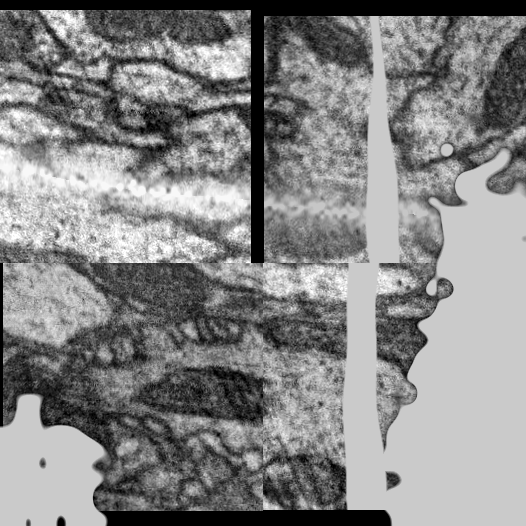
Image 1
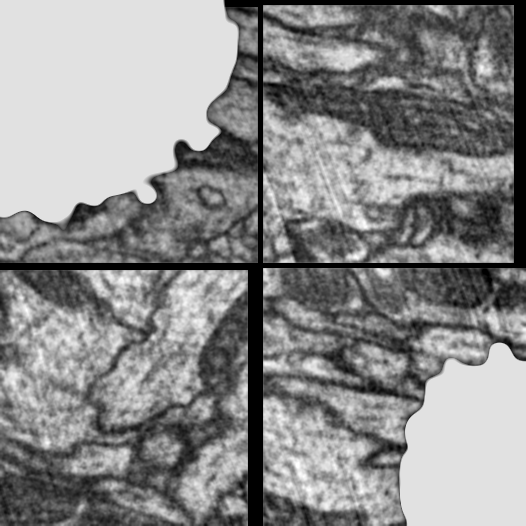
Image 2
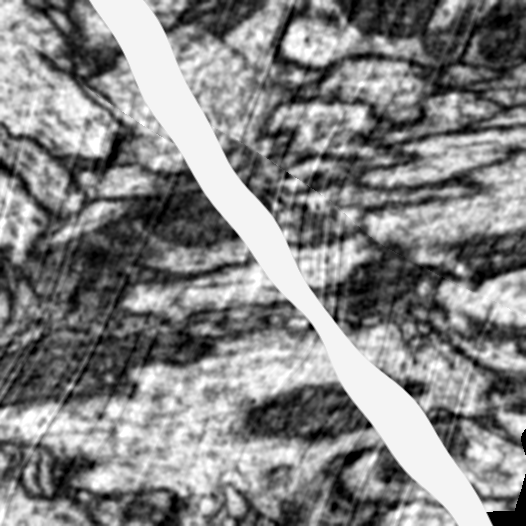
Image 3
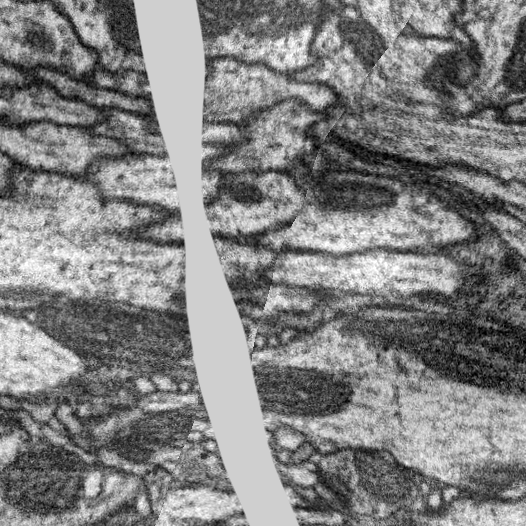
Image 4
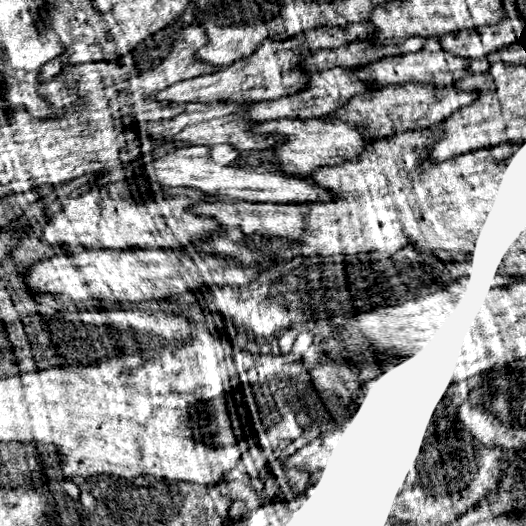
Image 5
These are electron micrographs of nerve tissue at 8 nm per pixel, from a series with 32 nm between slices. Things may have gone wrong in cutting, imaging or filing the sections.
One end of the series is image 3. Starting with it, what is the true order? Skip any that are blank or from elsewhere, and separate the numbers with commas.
3, 2, 1, 4, 5

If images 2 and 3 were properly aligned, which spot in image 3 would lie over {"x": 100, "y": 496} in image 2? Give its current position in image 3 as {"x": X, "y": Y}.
{"x": 112, "y": 217}

